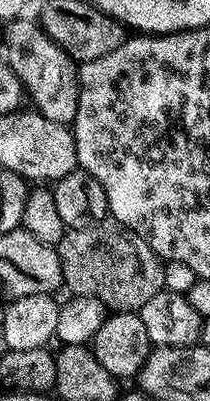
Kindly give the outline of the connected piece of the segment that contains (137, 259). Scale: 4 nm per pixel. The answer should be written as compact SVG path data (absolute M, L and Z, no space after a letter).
M114 220L95 222L85 228L64 229L63 239L59 241L59 259L63 273L63 286L71 289L72 295L80 298L96 298L108 311L136 311L143 307L152 296L165 289L164 259L149 248L149 244L140 234L126 230Z

